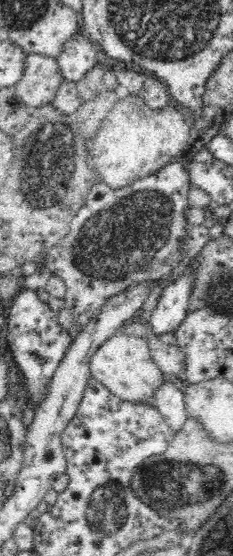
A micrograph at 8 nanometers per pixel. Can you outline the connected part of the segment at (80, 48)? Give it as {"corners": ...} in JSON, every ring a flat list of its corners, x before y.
{"corners":[[82,32,66,41,55,58,64,80,78,82,90,68,97,65,93,44]]}

